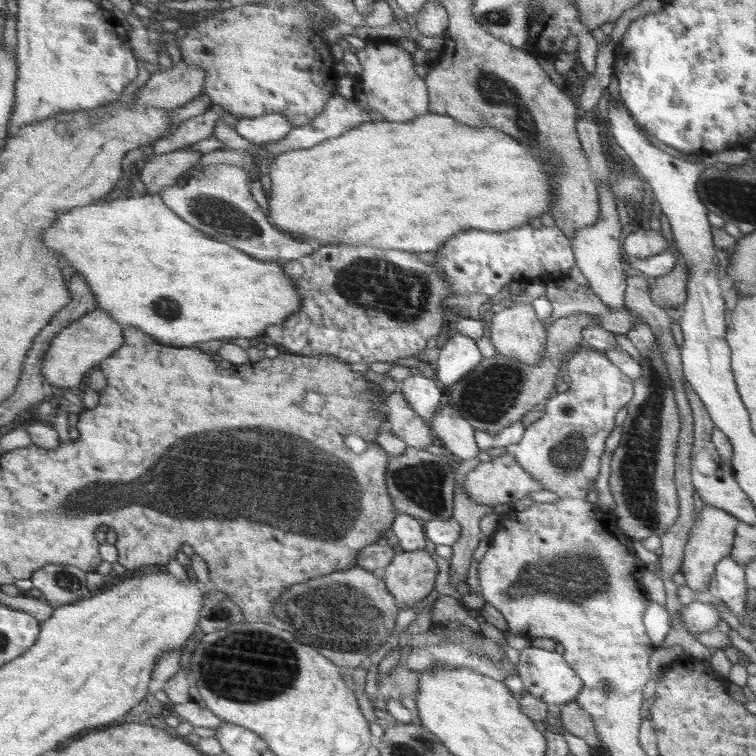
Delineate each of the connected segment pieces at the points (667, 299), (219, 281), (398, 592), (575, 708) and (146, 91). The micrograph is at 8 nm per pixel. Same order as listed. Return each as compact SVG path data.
M681 258L668 274L658 276L656 282L649 284L650 296L659 307L680 308L687 300L688 268L687 262Z
M161 194L135 197L120 197L112 202L100 202L94 206L86 206L86 208L78 208L74 212L68 212L66 216L62 216L52 228L46 230L44 234L46 244L54 250L60 252L70 266L74 266L78 272L82 272L88 280L88 284L92 287L94 294L97 296L99 308L103 308L109 312L117 322L126 326L140 327L142 330L155 336L162 343L170 346L192 346L197 342L206 342L206 340L216 340L216 338L252 338L252 336L264 335L266 327L281 323L286 317L293 315L294 311L301 309L301 296L297 293L298 285L293 284L293 280L285 273L284 262L262 261L242 252L241 249L234 248L232 245L224 244L222 241L214 240L212 236L206 236L204 232L200 232L193 225L182 220L165 203Z
M426 549L404 551L385 566L386 584L400 609L408 609L434 590L438 566Z
M575 700L562 706L559 718L562 720L565 730L570 734L583 738L593 748L600 744L600 735L597 732L592 716Z
M181 60L174 65L174 67L168 70L160 70L153 75L147 83L136 92L134 101L136 103L137 98L137 102L142 105L174 109L181 107L193 99L199 99L199 95L202 94L203 90L204 69L205 68L200 68L199 66L190 66Z

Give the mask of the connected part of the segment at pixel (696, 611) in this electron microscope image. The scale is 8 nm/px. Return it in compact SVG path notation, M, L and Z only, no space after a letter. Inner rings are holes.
M692 601L680 610L680 617L684 626L692 636L702 632L712 631L712 628L726 618L728 608L724 602L702 603Z

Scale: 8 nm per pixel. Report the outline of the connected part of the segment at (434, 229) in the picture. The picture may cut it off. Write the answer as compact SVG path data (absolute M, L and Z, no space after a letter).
M426 113L406 122L378 121L359 124L356 128L345 132L338 138L326 139L324 143L312 148L288 151L265 162L267 174L267 202L269 219L274 226L289 234L306 234L308 238L315 238L327 244L348 244L349 246L370 246L382 250L406 250L410 252L432 252L440 248L446 239L453 237L460 231L478 229L485 231L503 231L521 224L528 223L532 218L539 218L543 212L548 212L553 199L553 172L561 165L561 158L551 150L547 154L535 154L521 141L506 136L505 132L496 130L492 126L476 126L462 124L446 114Z

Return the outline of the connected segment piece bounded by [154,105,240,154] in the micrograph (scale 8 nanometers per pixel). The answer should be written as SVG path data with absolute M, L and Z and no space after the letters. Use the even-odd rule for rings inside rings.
M212 105L205 113L181 122L169 137L166 136L154 144L154 151L156 154L166 154L200 142L204 138L210 138L213 128L219 120L223 120L235 128L240 117L232 116L227 110Z

